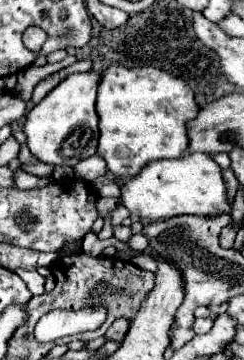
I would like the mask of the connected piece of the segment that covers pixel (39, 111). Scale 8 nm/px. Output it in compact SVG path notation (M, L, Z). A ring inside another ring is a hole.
M97 71L73 73L27 113L23 131L27 135L29 149L33 155L37 155L37 159L51 165L75 167L81 159L91 157L97 151L99 117L95 111L95 97L99 81L101 73Z

